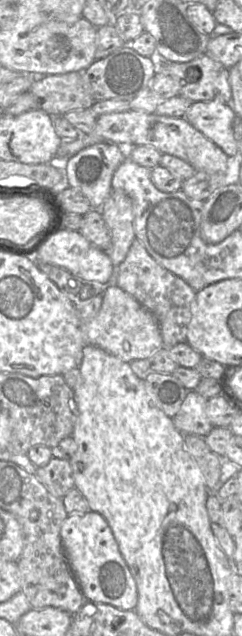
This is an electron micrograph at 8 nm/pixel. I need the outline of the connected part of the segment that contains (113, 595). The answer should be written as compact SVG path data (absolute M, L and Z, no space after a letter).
M91 510L69 514L61 525L60 536L70 569L85 601L106 603L121 610L135 610L138 601L135 580L101 514Z

